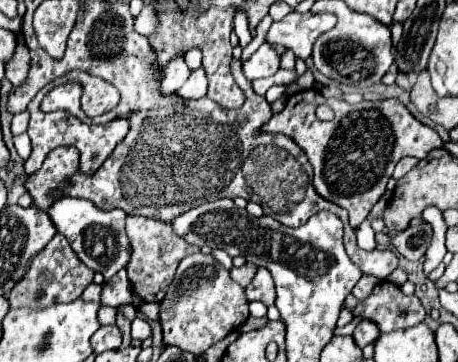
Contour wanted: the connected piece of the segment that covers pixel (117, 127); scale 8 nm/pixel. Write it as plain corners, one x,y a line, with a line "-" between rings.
43,87
35,97
33,101
29,103
29,113
31,113
31,121
29,121
29,129
27,129
27,135
31,137
31,157
25,161
25,171
27,175
35,173
39,170
39,167
43,165
43,159
46,158
49,151
53,151
55,147
59,145
73,145
79,149
81,153
81,171
83,173
95,173
103,161
111,155
111,151
117,147
119,141
125,139
127,131
129,131
129,121
111,121
107,125
85,125
85,123
79,123
77,117
68,114
64,111
55,111
52,113
43,113
39,109
45,93
49,91
51,87

